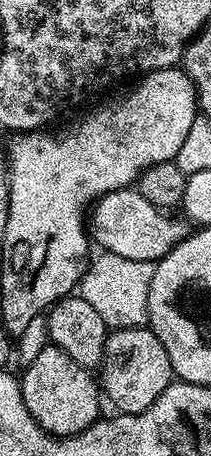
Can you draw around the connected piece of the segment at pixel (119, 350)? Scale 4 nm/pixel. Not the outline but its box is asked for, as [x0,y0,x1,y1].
[97,326,173,414]

